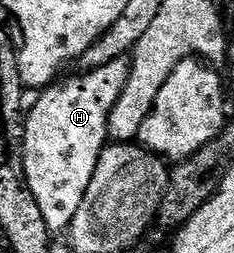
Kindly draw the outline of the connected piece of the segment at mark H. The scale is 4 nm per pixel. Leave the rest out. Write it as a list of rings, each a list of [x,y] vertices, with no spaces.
[[[120,57],[98,69],[82,72],[82,77],[73,77],[65,82],[62,80],[46,88],[38,96],[42,97],[34,103],[33,110],[30,113],[28,110],[24,118],[25,183],[35,203],[39,203],[39,211],[43,211],[43,219],[51,231],[68,230],[69,224],[75,219],[75,211],[79,211],[79,203],[83,203],[83,195],[87,195],[95,167],[110,140],[109,116],[129,78],[129,62],[129,57]]]

